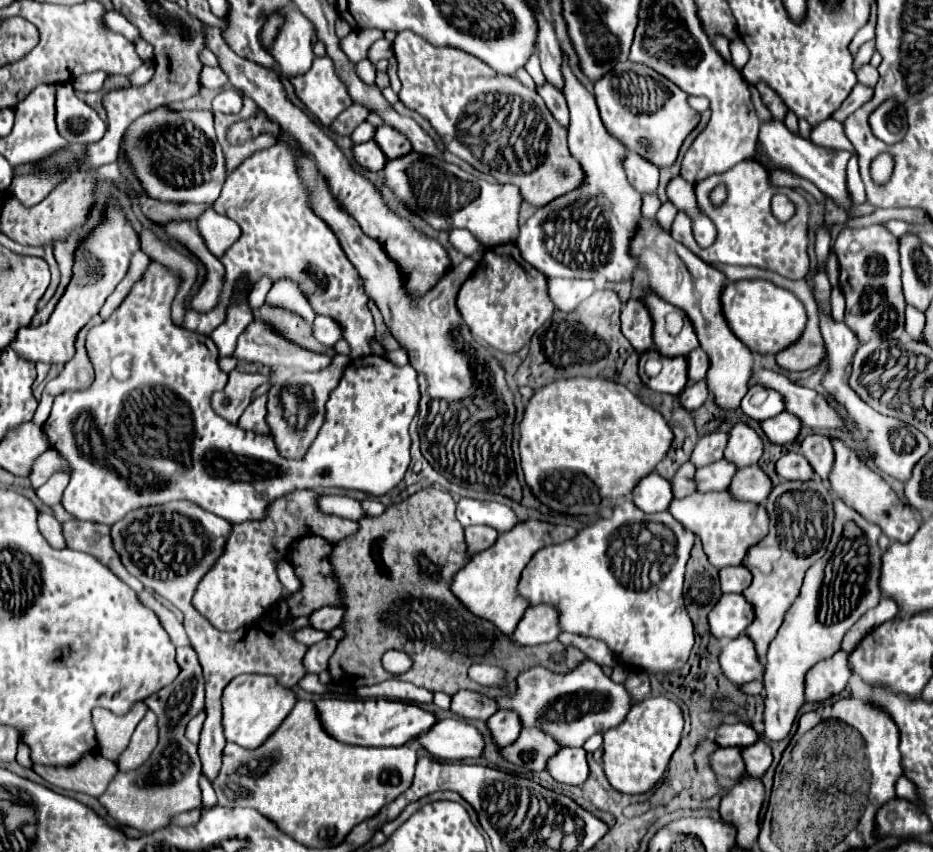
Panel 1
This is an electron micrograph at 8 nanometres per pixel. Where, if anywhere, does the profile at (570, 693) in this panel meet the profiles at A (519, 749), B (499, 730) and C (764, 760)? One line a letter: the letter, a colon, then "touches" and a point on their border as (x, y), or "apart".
A: touches (544, 733)
B: touches (515, 714)
C: apart

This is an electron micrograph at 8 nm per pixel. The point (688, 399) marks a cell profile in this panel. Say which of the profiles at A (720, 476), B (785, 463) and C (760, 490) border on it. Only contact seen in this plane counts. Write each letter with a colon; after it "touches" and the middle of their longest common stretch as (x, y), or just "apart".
A: apart
B: apart
C: apart

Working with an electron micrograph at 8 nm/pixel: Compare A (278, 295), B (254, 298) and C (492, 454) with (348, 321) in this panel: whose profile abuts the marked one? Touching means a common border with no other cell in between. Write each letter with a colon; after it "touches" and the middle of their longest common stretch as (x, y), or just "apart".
A: touches (300, 291)
B: touches (258, 279)
C: touches (330, 229)

